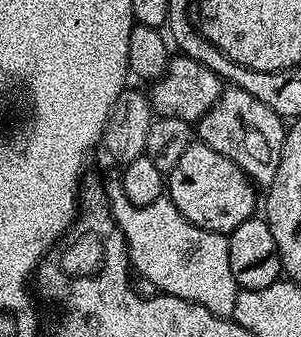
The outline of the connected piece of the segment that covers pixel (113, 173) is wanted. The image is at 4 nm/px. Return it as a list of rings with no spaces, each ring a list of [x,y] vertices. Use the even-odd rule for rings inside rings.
[[[113,164],[103,174],[104,190],[111,206],[111,214],[115,223],[121,228],[126,238],[127,252],[130,256],[132,269],[142,278],[151,280],[160,293],[177,296],[179,299],[199,303],[214,315],[230,317],[236,303],[238,286],[233,279],[232,268],[229,267],[228,237],[209,229],[202,229],[184,216],[171,202],[170,197],[164,196],[145,206],[135,206],[125,196],[124,174],[120,165]]]

